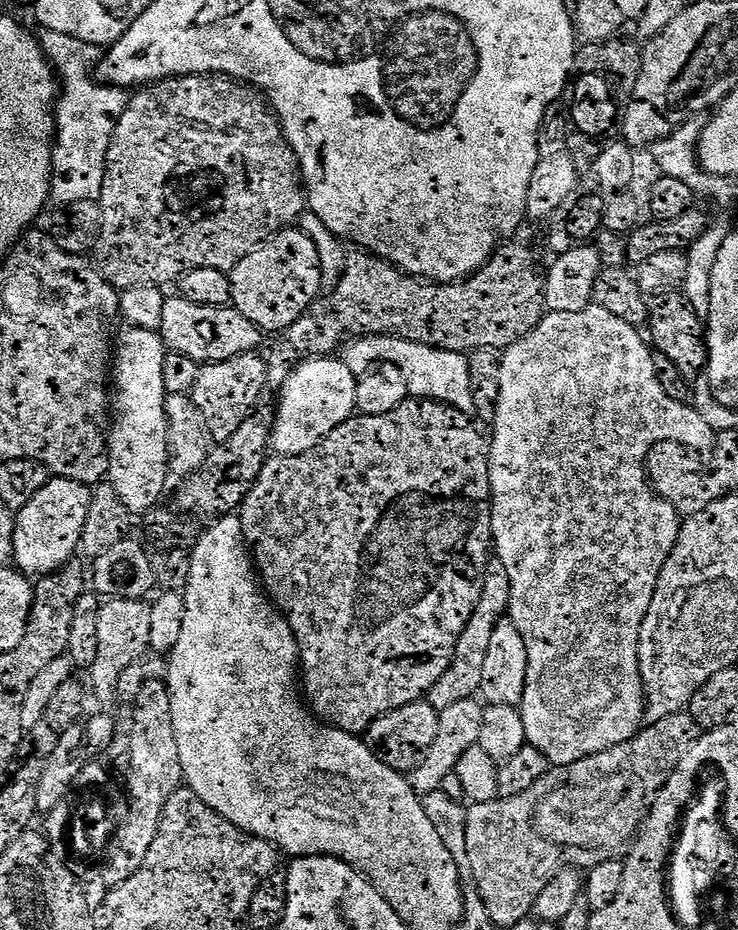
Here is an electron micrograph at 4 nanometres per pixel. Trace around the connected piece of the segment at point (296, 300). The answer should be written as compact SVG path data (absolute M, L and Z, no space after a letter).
M299 227L285 228L283 232L277 232L275 236L265 240L259 248L246 254L246 258L242 258L242 262L234 265L230 279L232 281L231 307L237 308L246 318L250 318L250 322L254 322L254 326L258 326L261 333L279 334L294 322L298 322L298 318L304 315L321 295L322 273L318 246L314 246L312 239L305 232L300 231Z

